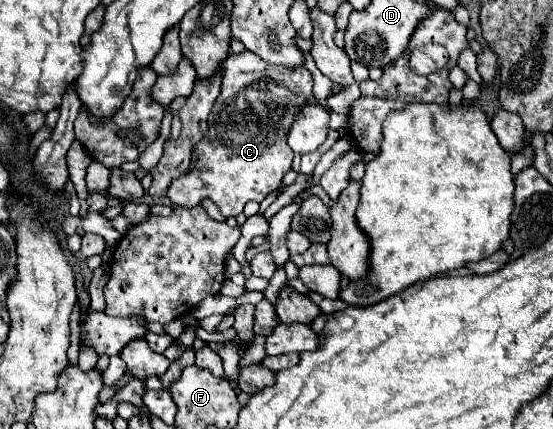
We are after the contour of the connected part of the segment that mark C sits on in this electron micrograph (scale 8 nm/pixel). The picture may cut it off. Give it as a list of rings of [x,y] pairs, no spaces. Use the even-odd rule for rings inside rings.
[[[250,50],[230,54],[224,62],[222,92],[208,118],[208,132],[192,148],[190,168],[172,182],[166,196],[188,208],[198,206],[202,198],[210,198],[224,218],[238,216],[250,200],[262,202],[292,168],[294,154],[286,144],[286,136],[302,100],[310,98],[312,74],[304,66],[276,66]]]

